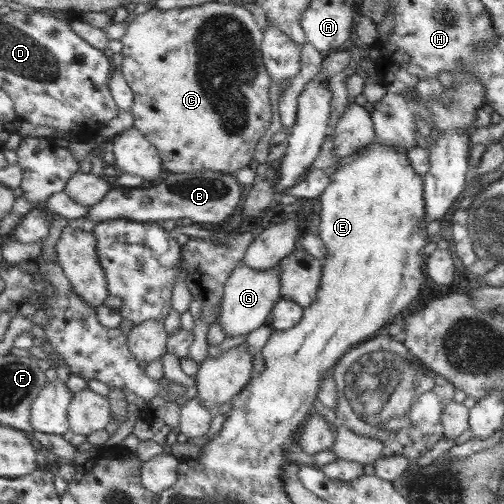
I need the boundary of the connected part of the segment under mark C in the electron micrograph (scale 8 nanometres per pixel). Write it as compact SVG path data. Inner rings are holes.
M215 1L187 8L173 8L173 10L152 8L128 23L126 33L120 40L123 44L121 70L134 93L135 104L131 110L134 116L133 126L146 134L147 138L157 147L162 157L162 168L166 174L189 173L203 169L233 174L239 168L245 167L245 164L251 160L255 144L259 142L259 138L263 136L271 120L271 105L268 98L271 80L260 57L262 32L257 28L248 10L243 10L241 6L235 6L233 3L219 4Z

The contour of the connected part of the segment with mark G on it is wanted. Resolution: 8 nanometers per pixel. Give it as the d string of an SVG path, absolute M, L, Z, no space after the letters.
M243 261L238 262L233 272L226 278L217 321L215 321L221 327L225 337L243 336L267 323L271 307L280 299L279 273L279 263L265 270L255 270L244 265Z

